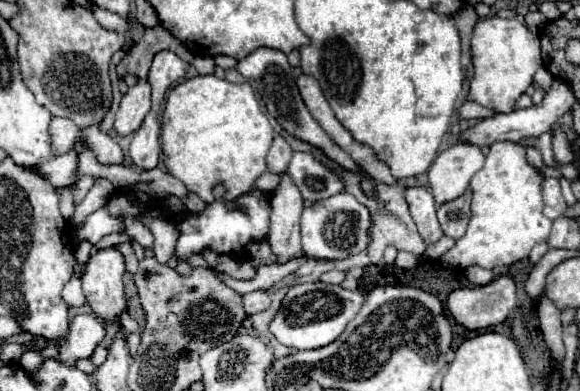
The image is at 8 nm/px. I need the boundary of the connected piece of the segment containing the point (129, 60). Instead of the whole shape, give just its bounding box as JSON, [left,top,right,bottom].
[117,25,193,79]

